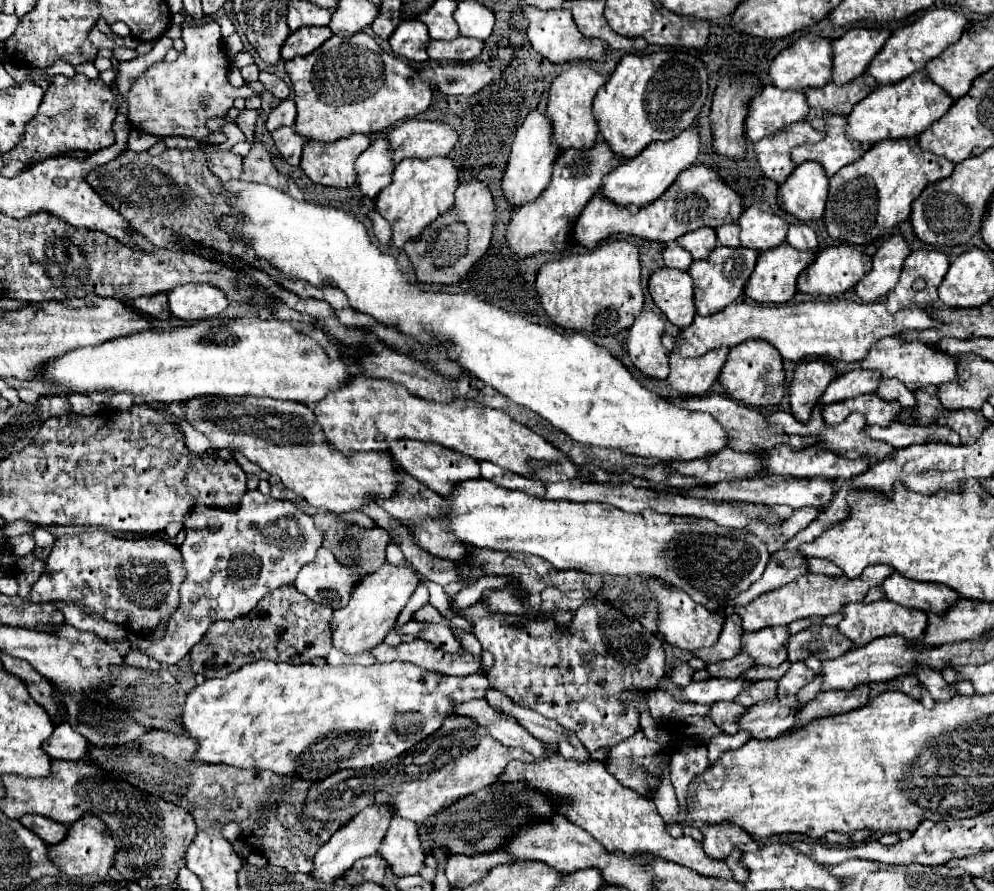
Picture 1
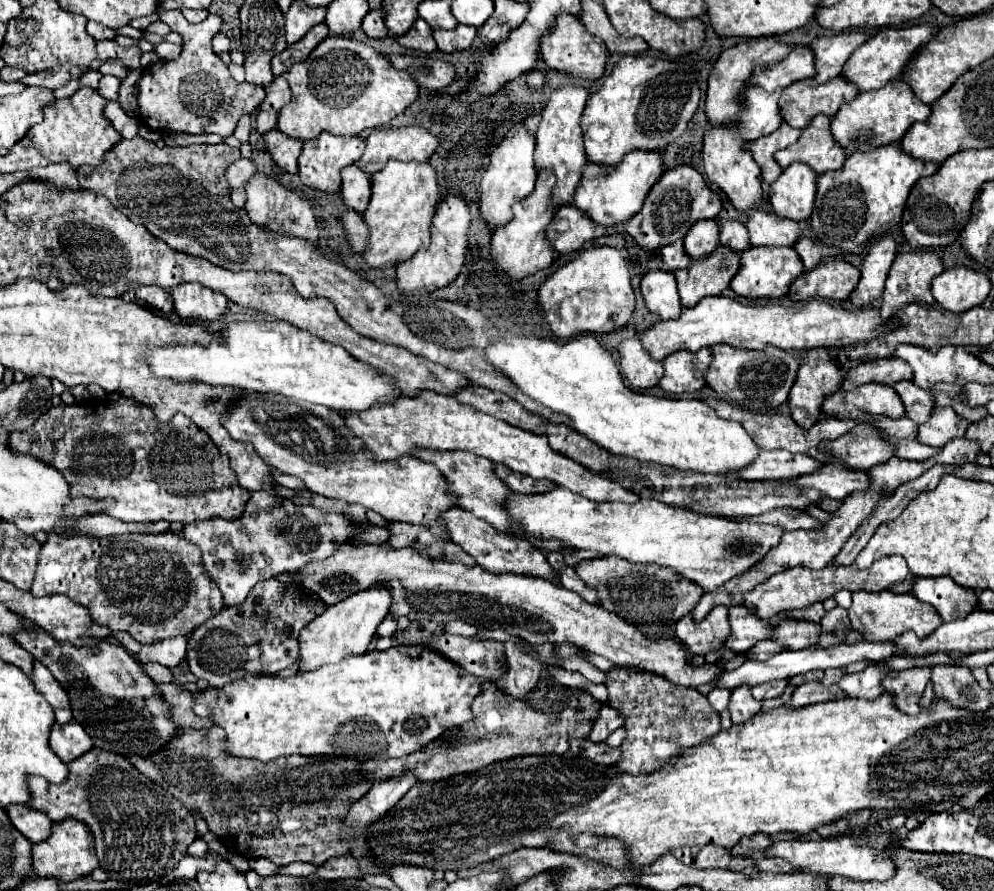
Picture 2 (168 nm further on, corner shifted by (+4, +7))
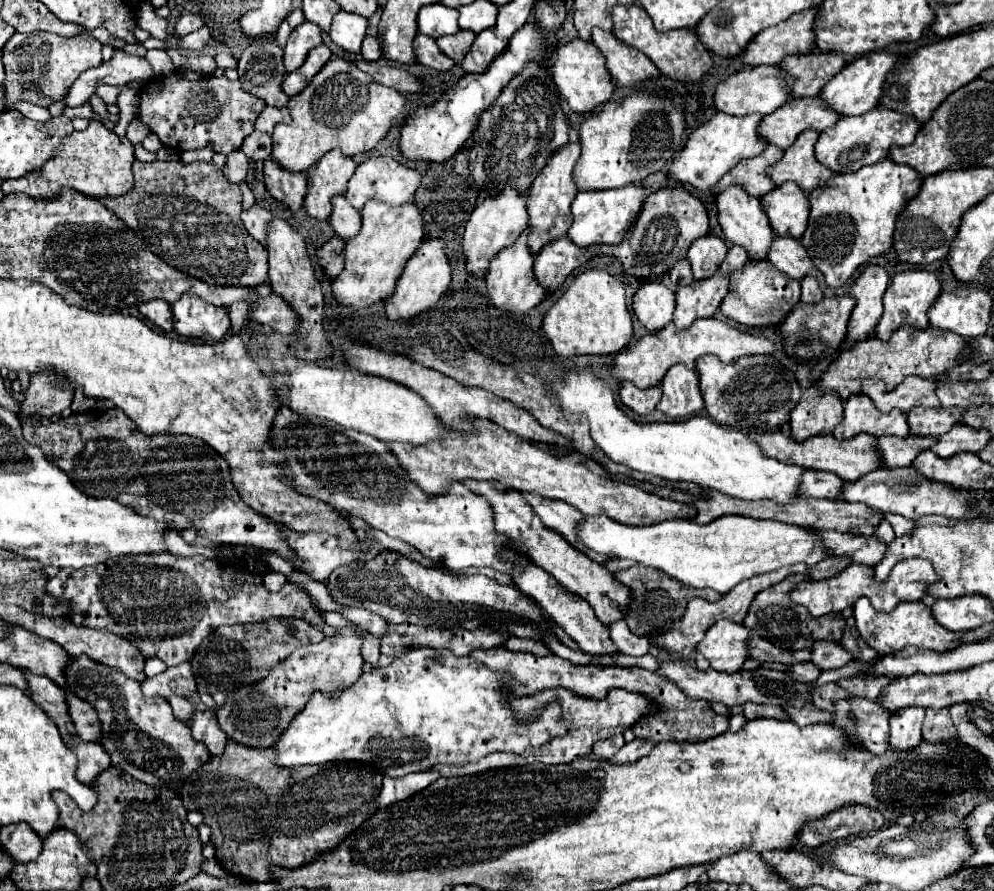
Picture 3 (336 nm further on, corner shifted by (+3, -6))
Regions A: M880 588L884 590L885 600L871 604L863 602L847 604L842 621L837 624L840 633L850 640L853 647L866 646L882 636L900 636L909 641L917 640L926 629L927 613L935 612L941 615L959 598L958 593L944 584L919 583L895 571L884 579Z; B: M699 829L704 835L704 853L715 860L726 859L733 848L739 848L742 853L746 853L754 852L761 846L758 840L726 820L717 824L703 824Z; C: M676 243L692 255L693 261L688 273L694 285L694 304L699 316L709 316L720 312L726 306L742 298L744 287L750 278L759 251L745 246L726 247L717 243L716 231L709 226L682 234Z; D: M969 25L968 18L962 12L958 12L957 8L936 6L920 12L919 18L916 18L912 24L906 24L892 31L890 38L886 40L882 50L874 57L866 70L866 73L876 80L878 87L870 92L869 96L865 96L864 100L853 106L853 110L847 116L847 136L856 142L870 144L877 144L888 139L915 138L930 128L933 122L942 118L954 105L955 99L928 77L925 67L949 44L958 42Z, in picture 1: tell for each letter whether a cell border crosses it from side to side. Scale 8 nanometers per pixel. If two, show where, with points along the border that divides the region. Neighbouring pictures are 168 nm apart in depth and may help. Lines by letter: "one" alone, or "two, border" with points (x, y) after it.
A: two, border (885, 599), (906, 607), (927, 612)
B: one
C: two, border (718, 244), (705, 258), (693, 261)
D: two, border (924, 71), (918, 70), (893, 83), (878, 85)

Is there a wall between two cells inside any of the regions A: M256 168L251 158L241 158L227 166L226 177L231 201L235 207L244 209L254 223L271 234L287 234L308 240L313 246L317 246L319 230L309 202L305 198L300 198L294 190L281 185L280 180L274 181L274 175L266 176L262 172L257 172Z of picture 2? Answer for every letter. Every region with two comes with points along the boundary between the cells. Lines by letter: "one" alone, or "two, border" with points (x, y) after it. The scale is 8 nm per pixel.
A: two, border (256, 171), (254, 176), (244, 186), (246, 196), (244, 208)

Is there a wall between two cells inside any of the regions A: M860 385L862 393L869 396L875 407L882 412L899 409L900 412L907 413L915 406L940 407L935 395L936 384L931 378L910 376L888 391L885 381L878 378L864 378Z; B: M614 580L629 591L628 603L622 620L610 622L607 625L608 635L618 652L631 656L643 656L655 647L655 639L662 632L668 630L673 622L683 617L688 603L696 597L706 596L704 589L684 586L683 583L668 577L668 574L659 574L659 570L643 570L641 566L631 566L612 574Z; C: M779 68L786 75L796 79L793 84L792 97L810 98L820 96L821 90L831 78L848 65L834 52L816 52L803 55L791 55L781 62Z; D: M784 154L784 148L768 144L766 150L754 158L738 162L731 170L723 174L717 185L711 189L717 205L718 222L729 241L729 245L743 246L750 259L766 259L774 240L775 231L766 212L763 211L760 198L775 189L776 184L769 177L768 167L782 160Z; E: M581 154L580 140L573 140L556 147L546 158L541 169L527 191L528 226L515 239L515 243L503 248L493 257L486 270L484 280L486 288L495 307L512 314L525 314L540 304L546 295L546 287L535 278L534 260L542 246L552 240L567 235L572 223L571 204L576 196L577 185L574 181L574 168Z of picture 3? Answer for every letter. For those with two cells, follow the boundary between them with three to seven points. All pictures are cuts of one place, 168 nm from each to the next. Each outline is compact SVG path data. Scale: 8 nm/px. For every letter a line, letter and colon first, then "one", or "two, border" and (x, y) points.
A: one
B: two, border (622, 620), (633, 633), (646, 637), (652, 646)
C: one
D: two, border (714, 193), (735, 182), (759, 199)
E: two, border (528, 224), (530, 231), (527, 234), (527, 243), (535, 255)

